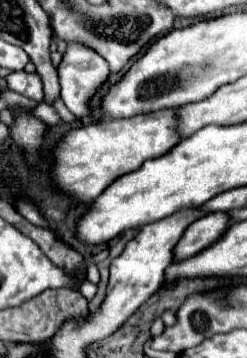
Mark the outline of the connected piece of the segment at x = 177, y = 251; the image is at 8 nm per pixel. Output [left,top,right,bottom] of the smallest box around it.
[173,212,229,262]

